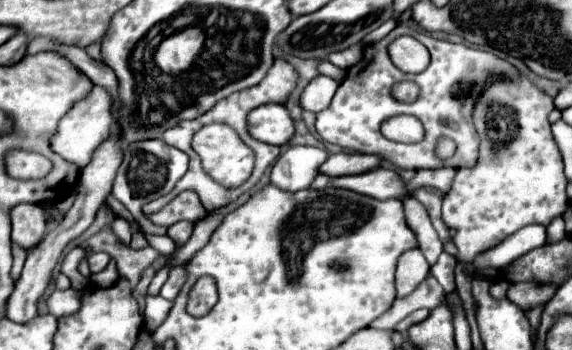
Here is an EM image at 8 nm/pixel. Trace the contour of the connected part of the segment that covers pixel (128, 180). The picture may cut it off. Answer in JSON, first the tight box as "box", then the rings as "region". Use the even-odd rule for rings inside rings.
{"box":[112,138,188,234],"region":[[[160,138],[132,142],[124,150],[124,160],[122,160],[122,164],[116,172],[112,194],[114,194],[116,200],[120,200],[130,210],[130,214],[134,216],[136,222],[140,222],[144,232],[148,232],[148,234],[166,234],[166,230],[160,230],[158,226],[154,226],[150,220],[144,218],[142,206],[144,206],[144,202],[150,202],[150,200],[156,200],[160,196],[168,194],[174,188],[174,184],[186,174],[186,166],[188,166],[186,154],[182,154],[174,146],[168,146]]]}

